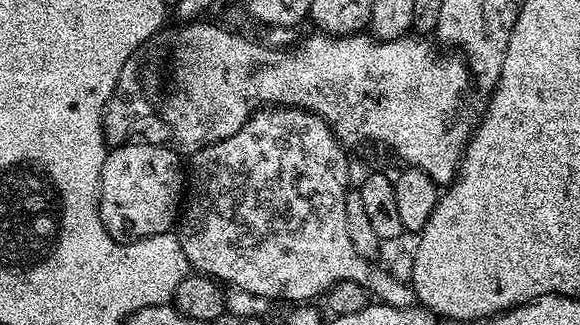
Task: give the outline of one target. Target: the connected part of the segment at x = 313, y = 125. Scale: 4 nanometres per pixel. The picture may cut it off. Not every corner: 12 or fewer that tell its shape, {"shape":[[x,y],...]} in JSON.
{"shape":[[301,107],[190,156],[198,274],[306,304],[415,291],[353,249],[348,152]]}

